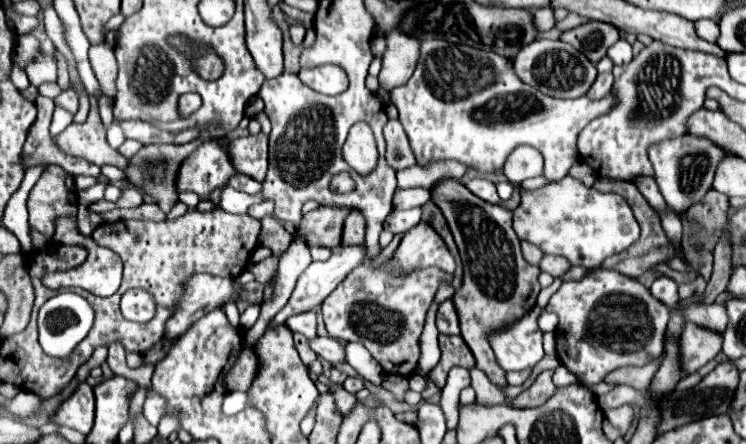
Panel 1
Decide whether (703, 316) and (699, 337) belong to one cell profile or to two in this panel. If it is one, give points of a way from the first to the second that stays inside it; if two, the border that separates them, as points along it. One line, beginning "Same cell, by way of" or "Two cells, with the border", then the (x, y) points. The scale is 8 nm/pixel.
Two cells, with the border (687, 322), (694, 323), (699, 327), (704, 327), (710, 329), (711, 331), (716, 331), (722, 334)

